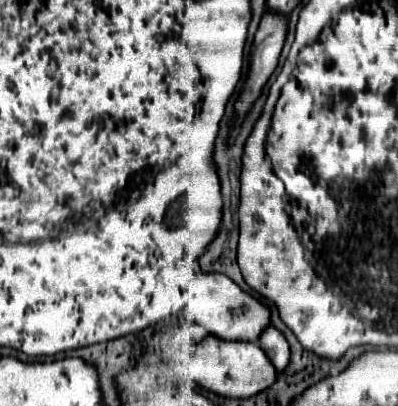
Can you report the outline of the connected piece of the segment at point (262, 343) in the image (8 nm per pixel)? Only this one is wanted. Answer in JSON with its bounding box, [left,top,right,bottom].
[259,325,289,371]

